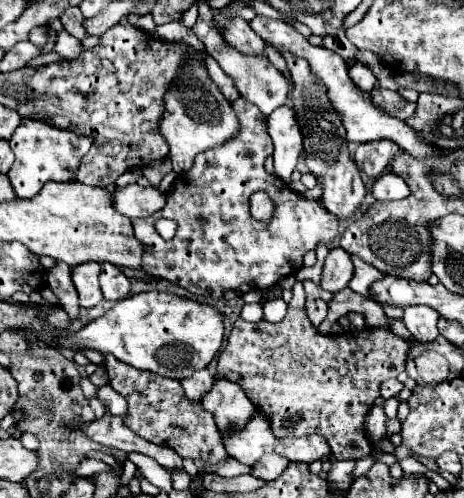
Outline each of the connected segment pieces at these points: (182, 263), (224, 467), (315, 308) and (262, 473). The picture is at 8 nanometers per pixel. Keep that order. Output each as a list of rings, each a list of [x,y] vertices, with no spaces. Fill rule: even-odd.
[[[242,97],[232,103],[232,109],[238,113],[242,133],[238,133],[234,141],[210,149],[210,153],[200,153],[194,169],[174,181],[162,211],[134,219],[136,237],[148,245],[142,269],[152,277],[166,279],[206,299],[220,299],[224,289],[238,289],[240,283],[248,283],[260,291],[272,289],[282,277],[302,267],[302,257],[308,251],[316,251],[318,243],[330,245],[338,235],[338,221],[326,211],[320,199],[298,195],[280,178],[264,173],[262,165],[266,157],[272,155],[272,141],[264,123],[258,119],[260,109]],[[220,165],[236,167],[220,175]],[[254,191],[266,191],[276,205],[274,217],[268,223],[260,223],[250,215],[248,197]],[[156,217],[174,219],[178,223],[174,239],[164,241],[156,233]],[[198,217],[204,217],[206,223],[198,223]]]
[[[233,458],[229,459],[228,461],[219,463],[214,467],[206,463],[206,472],[212,472],[227,478],[235,477],[241,474],[249,474],[251,469],[251,466],[242,464]]]
[[[304,279],[302,283],[304,283],[304,291],[306,291],[306,311],[308,311],[308,319],[314,325],[320,325],[326,319],[326,315],[328,315],[328,305],[320,299],[320,291],[318,291],[318,287],[312,281]]]
[[[268,453],[266,457],[260,459],[260,463],[254,467],[252,475],[258,479],[266,479],[266,481],[274,481],[278,475],[284,473],[284,469],[288,467],[290,461],[286,461],[282,455],[278,453]]]

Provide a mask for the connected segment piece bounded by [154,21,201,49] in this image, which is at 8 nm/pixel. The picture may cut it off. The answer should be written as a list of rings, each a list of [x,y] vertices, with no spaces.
[[[171,21],[169,23],[157,26],[154,37],[158,37],[165,41],[184,41],[192,45],[195,49],[201,49],[201,41],[196,37],[191,28],[179,24],[179,21]]]

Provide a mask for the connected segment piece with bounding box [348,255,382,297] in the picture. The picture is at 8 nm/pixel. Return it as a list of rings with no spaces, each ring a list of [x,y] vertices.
[[[350,255],[350,257],[352,257],[352,263],[354,263],[354,275],[352,275],[348,287],[350,287],[352,291],[356,291],[356,293],[368,297],[370,285],[372,285],[374,281],[378,281],[378,279],[382,277],[382,273],[380,273],[378,269],[374,269],[372,265],[364,263],[362,259],[358,259],[358,257],[354,257],[354,255]]]

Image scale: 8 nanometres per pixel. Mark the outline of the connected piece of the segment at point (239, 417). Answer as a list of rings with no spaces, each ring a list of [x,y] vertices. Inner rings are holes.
[[[216,379],[212,391],[202,399],[202,407],[214,415],[222,435],[242,431],[256,413],[242,387],[226,379]]]

